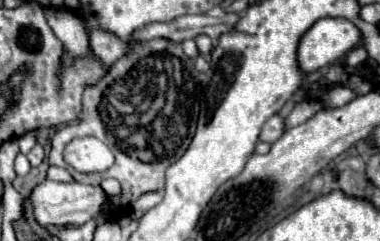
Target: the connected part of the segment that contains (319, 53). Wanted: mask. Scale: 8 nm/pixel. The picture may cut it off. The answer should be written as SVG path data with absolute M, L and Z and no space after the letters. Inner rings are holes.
M319 19L299 41L297 63L301 73L307 75L325 65L331 65L349 49L353 49L359 39L361 31L349 19Z

